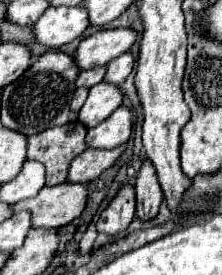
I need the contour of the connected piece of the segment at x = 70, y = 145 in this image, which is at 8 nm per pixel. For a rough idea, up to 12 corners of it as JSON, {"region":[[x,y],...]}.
{"region":[[80,122],[28,138],[28,160],[46,168],[46,186],[62,184],[86,150]]}

